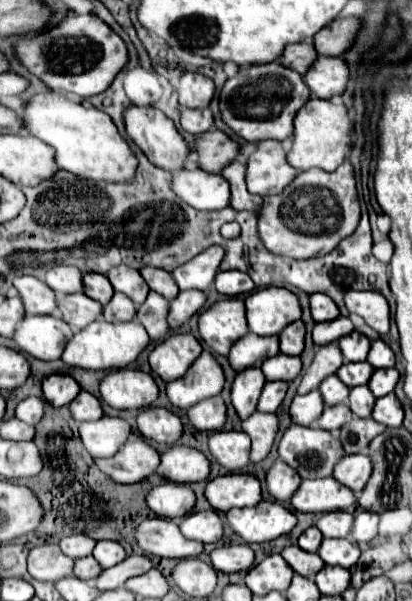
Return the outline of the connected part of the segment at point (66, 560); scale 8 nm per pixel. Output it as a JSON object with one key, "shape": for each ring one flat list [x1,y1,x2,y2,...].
{"shape":[[56,543,34,547,28,555,28,571,38,581,56,583,74,573,74,561,60,551]]}

